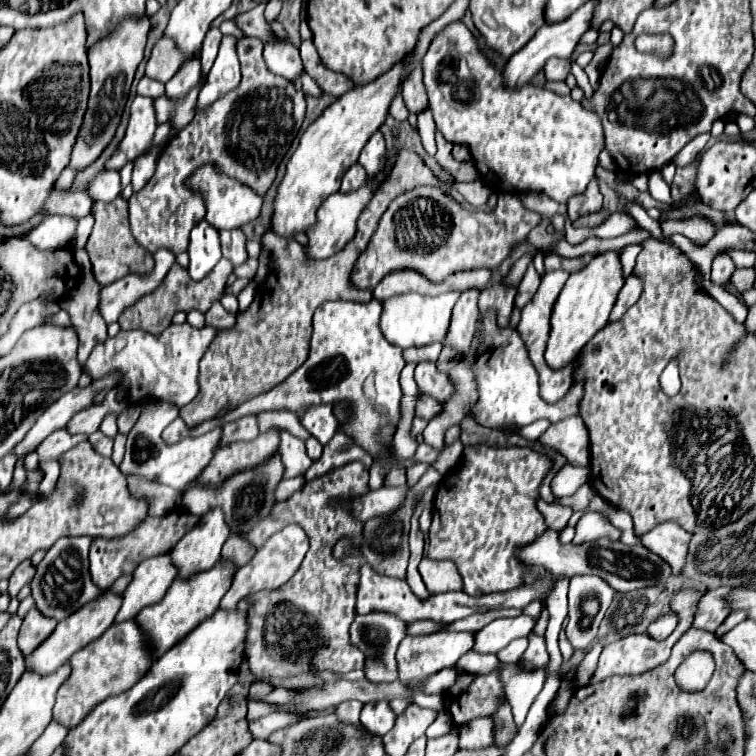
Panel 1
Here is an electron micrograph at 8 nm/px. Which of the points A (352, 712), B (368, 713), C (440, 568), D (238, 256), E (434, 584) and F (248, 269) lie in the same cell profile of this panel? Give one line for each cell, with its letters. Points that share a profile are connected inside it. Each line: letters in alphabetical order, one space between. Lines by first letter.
A
B
C E
D
F

